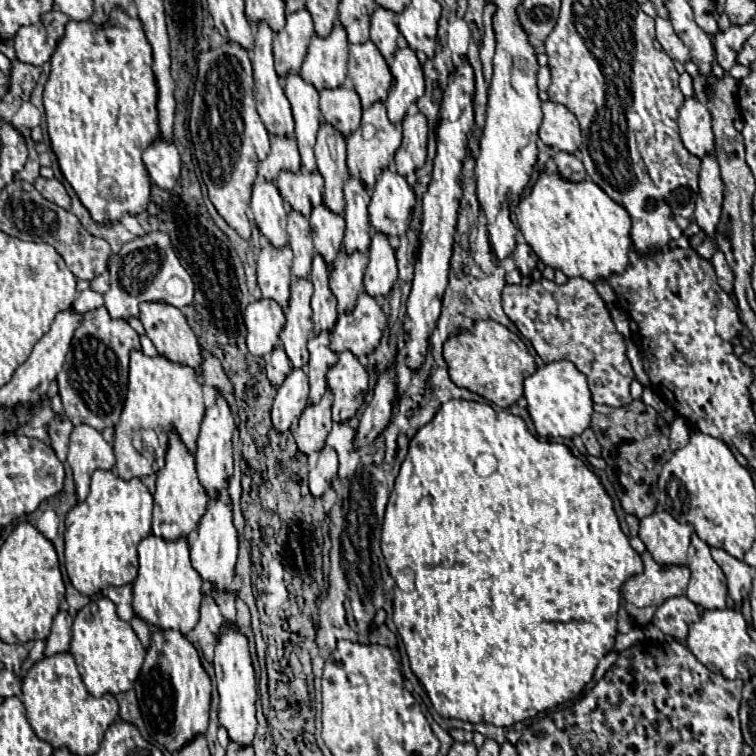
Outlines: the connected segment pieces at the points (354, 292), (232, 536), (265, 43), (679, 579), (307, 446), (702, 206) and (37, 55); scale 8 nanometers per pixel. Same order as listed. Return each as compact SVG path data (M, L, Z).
M338 253L334 261L334 271L330 273L330 289L338 301L338 313L350 313L356 305L362 287L362 275L366 271L368 257L362 253L346 255Z
M220 495L210 497L204 515L198 521L198 529L190 539L190 557L194 569L200 573L202 579L216 585L216 589L228 591L234 575L234 565L238 557L238 531L232 523L232 505L228 499Z
M260 23L258 31L256 31L256 41L254 41L254 49L250 51L250 61L254 67L254 81L256 81L256 109L260 113L260 119L264 123L264 127L268 129L270 135L286 135L292 137L294 135L294 119L292 119L292 111L290 111L290 103L284 95L284 89L280 85L280 79L274 71L274 57L272 57L272 29L268 29L268 25Z
M648 551L642 553L642 561L644 561L644 571L640 575L630 577L624 583L624 601L626 601L626 611L630 617L636 619L638 625L648 625L656 613L656 609L670 597L678 597L678 595L686 595L686 587L690 581L690 571L686 565L660 565L652 559L652 555Z
M328 389L318 405L308 405L304 409L298 423L298 431L294 435L298 451L302 451L304 455L310 455L324 447L324 441L332 429L330 407L332 407L332 393Z
M708 153L702 157L702 165L700 165L700 191L698 191L698 199L696 199L696 209L694 209L694 219L700 225L700 229L708 235L706 241L702 241L696 251L700 253L700 257L710 259L712 257L712 249L716 249L714 243L714 229L720 221L720 211L722 211L722 191L724 191L724 183L720 179L720 167L716 161L714 153Z
M48 11L34 25L26 25L16 33L16 57L30 65L44 65L50 61L56 41L64 35L64 25L70 21L60 11Z

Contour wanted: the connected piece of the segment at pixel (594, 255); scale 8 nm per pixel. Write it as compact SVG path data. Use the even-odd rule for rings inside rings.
M540 171L530 193L514 209L518 229L534 253L566 277L596 281L612 273L622 273L630 251L628 211L610 199L594 181L568 181L558 171Z

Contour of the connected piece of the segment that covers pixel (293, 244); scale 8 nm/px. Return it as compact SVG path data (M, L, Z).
M290 211L288 213L288 237L290 237L290 249L294 251L294 265L292 275L296 279L306 279L310 275L310 265L314 257L312 247L312 229L304 215Z

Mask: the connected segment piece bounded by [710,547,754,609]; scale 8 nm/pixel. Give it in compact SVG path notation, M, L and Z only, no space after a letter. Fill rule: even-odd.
M712 547L712 559L722 567L726 579L728 579L728 593L736 603L736 609L740 609L740 601L744 597L748 597L750 587L752 587L752 567L746 565L744 561L732 557L730 553L726 553L724 549Z

